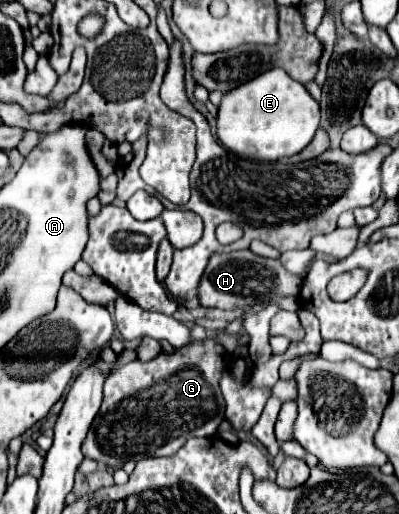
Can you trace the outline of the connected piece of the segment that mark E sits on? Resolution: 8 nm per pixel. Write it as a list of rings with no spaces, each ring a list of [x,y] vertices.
[[[270,69],[254,79],[250,79],[246,85],[232,89],[222,97],[222,103],[218,107],[218,125],[216,135],[224,147],[228,147],[232,153],[256,159],[256,161],[278,161],[282,157],[292,157],[300,153],[314,137],[318,123],[320,123],[320,105],[312,99],[312,95],[306,91],[306,87],[298,81],[294,81],[286,71],[282,69]]]

